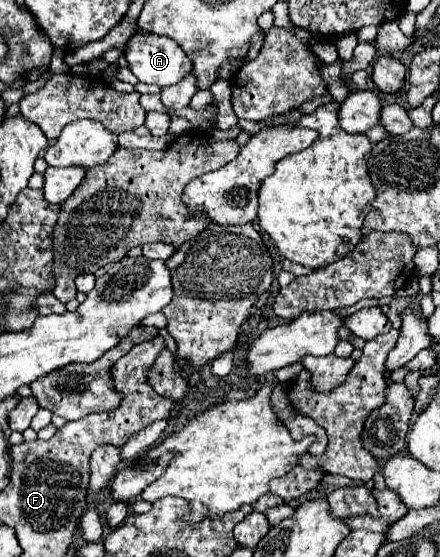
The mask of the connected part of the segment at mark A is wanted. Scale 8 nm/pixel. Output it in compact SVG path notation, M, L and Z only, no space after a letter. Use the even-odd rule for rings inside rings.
M144 31L131 38L125 55L129 59L129 69L141 83L155 83L159 87L177 83L193 65L173 39L159 39Z

